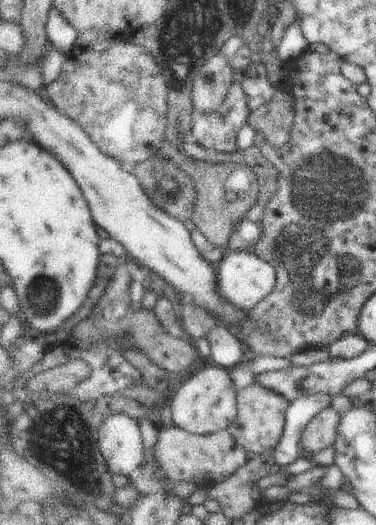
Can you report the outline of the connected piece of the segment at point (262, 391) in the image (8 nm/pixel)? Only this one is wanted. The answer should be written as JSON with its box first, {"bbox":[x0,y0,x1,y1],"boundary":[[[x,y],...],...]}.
{"bbox":[229,381,292,456],"boundary":[[[259,381],[239,393],[240,416],[229,431],[252,456],[274,453],[283,441],[288,425],[288,411],[292,403],[279,392],[263,387]]]}

